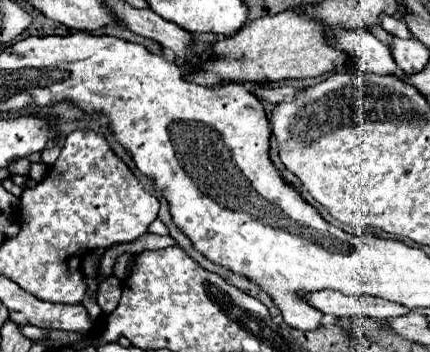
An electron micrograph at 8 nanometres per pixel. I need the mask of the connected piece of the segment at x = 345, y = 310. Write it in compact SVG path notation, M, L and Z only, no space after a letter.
M331 289L317 291L317 295L311 293L307 299L321 313L335 317L369 317L373 321L379 321L385 317L409 313L409 309L399 303L391 303L377 297L347 297Z

